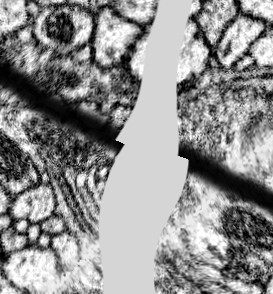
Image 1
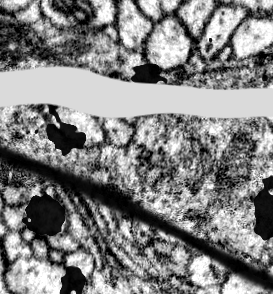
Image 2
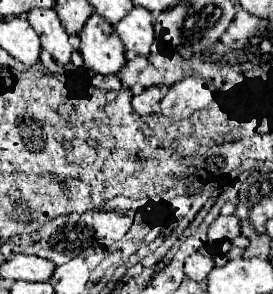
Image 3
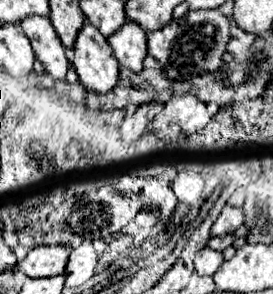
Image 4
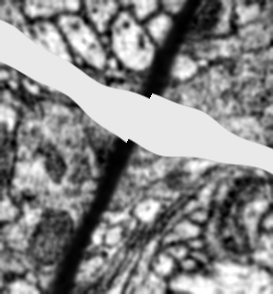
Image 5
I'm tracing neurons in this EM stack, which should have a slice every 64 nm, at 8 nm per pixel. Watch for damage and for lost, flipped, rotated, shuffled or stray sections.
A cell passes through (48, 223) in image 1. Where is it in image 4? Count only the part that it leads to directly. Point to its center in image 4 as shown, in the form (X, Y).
(219, 243)

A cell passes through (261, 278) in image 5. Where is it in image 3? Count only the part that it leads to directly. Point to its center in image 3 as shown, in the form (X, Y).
(241, 281)

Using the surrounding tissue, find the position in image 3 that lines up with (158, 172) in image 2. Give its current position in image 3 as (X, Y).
(105, 136)

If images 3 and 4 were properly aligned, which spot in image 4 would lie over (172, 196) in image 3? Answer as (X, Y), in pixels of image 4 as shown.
(180, 174)

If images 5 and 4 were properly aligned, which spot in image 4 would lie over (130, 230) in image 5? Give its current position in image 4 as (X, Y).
(167, 212)

